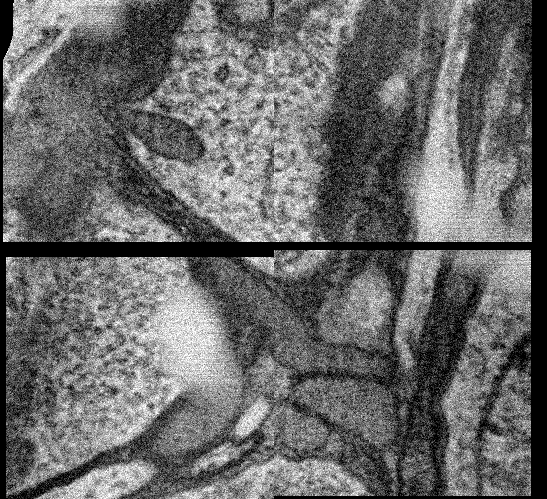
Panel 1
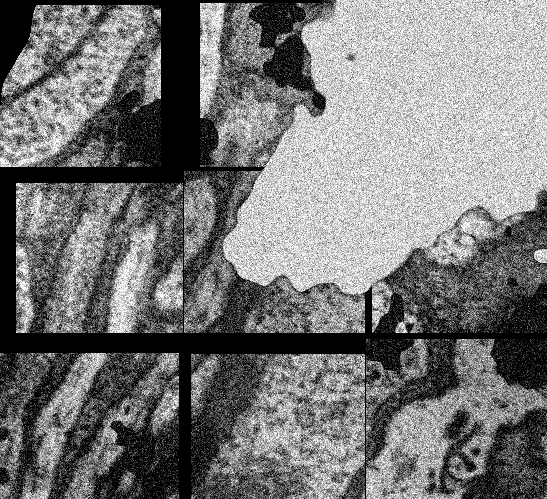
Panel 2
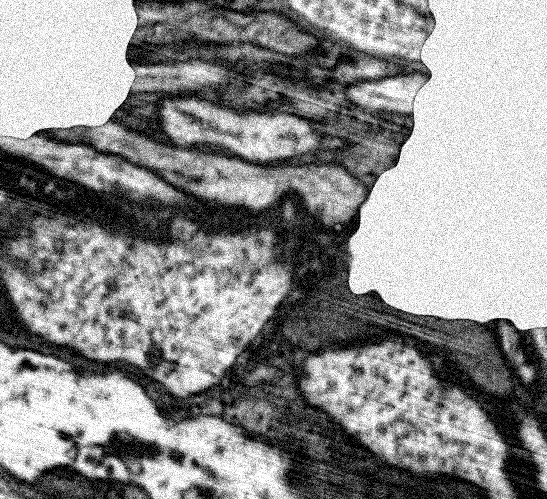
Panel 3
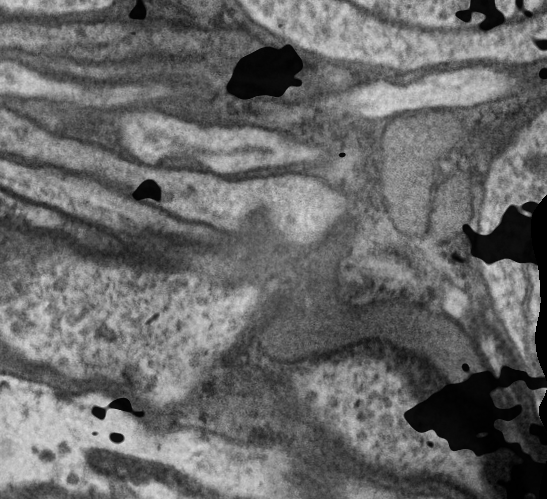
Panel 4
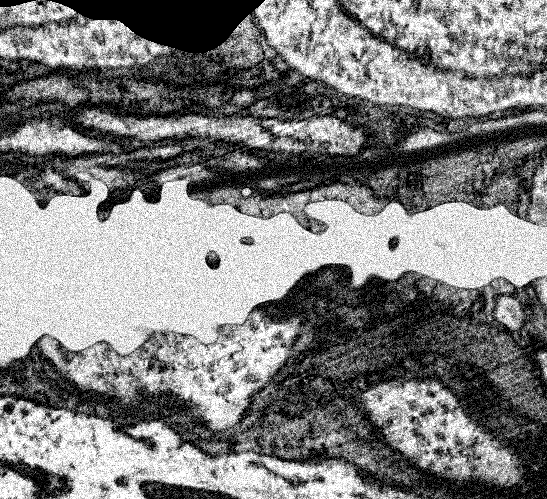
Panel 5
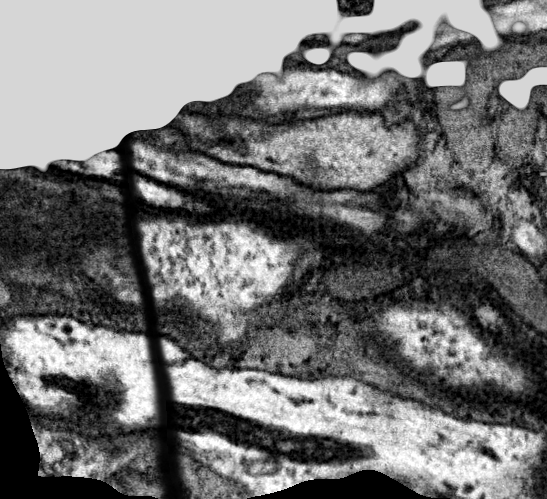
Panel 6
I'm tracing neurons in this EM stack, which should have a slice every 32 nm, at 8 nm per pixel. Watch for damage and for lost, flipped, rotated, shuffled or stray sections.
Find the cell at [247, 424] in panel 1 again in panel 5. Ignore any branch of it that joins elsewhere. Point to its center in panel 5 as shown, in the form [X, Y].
[507, 311]

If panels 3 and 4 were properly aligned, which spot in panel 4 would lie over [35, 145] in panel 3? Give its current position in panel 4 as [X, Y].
[4, 168]

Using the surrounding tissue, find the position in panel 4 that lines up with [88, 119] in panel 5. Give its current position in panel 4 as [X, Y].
[45, 62]

